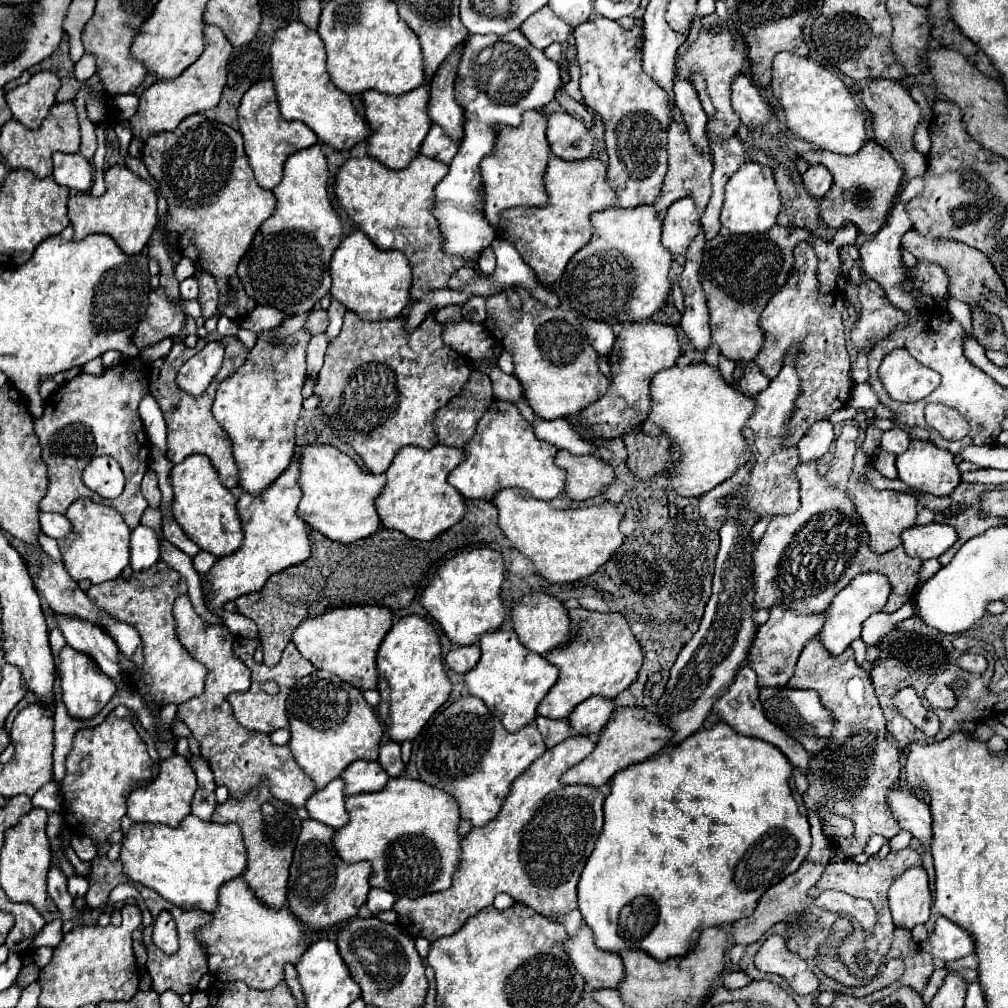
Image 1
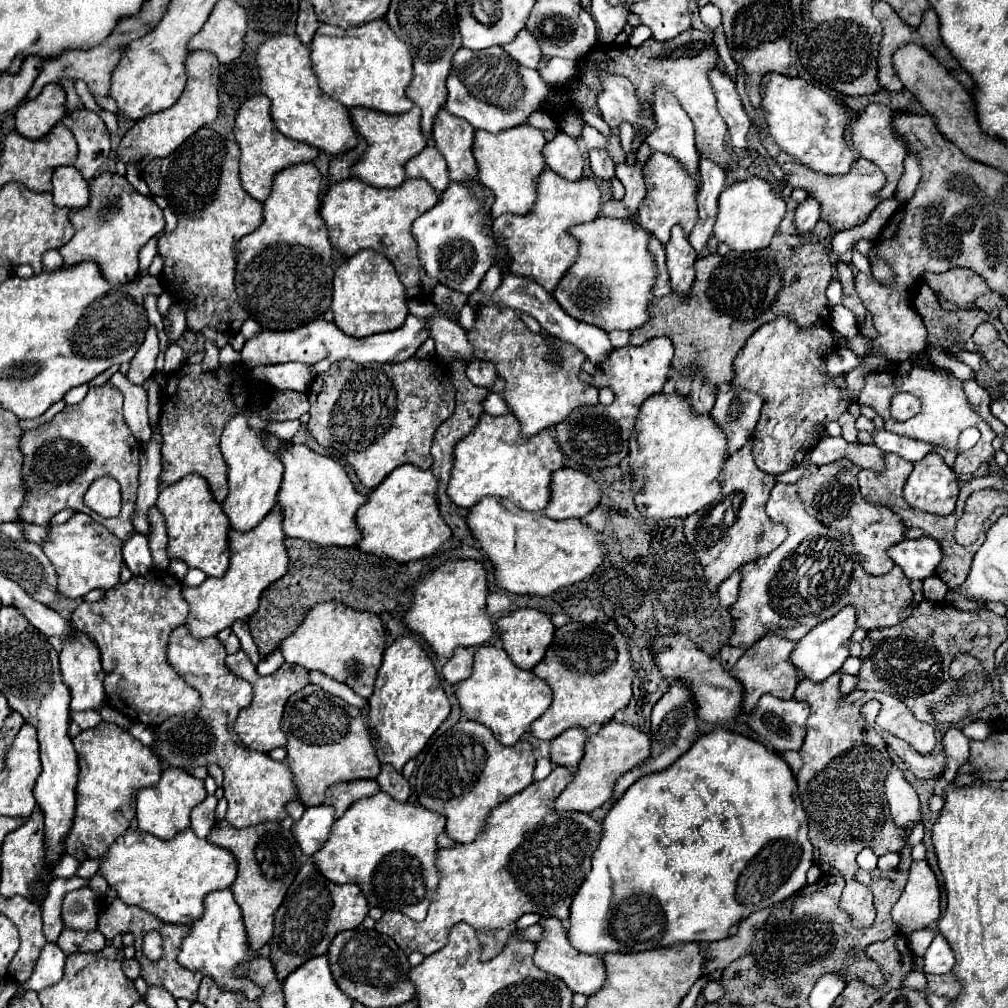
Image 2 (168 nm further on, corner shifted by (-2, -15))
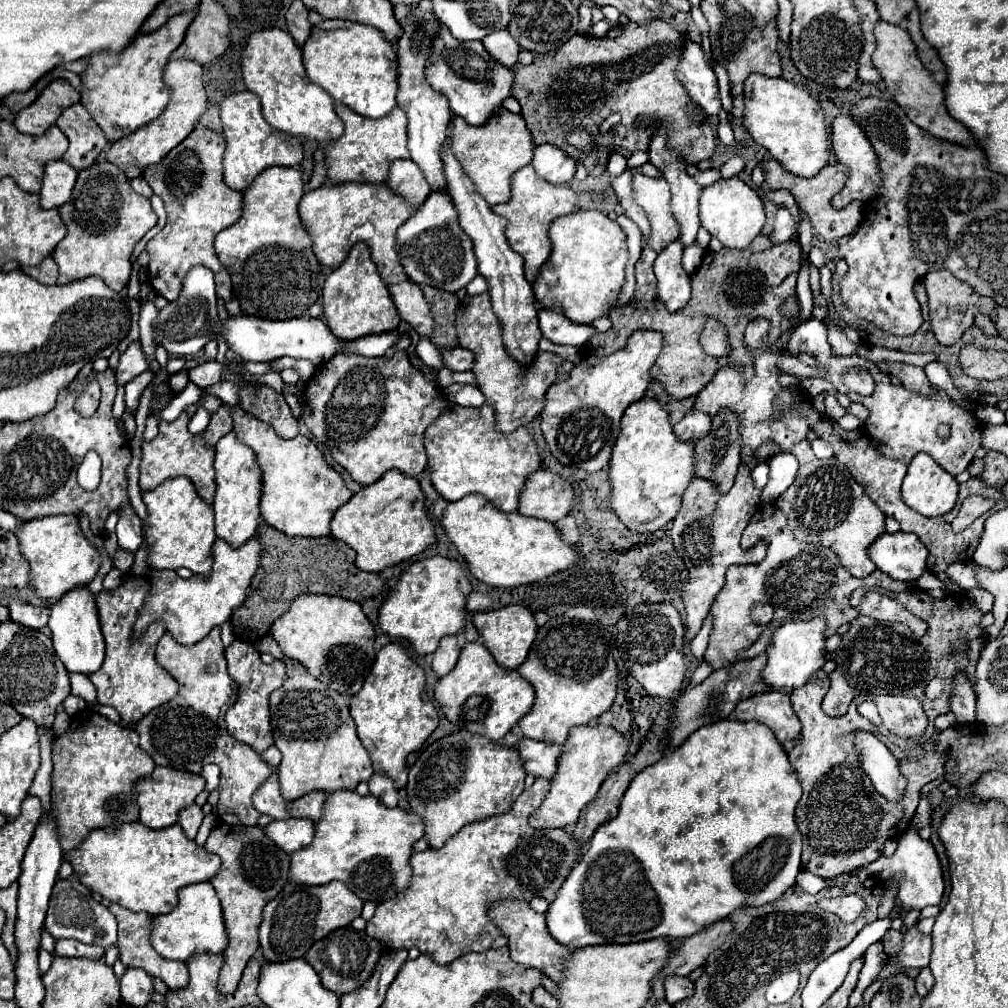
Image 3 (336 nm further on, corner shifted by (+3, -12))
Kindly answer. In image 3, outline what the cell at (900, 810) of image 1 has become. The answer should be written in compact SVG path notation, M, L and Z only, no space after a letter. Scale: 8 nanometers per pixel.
M869 733L855 735L855 751L861 751L863 769L869 775L875 789L887 801L901 801L907 779L901 777L899 761L893 757L893 753L875 735Z

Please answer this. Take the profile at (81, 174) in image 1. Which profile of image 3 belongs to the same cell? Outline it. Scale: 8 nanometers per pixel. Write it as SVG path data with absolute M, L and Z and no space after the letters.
M49 161L45 165L45 177L41 187L41 207L53 209L61 207L71 199L73 185L77 181L77 171L65 161Z

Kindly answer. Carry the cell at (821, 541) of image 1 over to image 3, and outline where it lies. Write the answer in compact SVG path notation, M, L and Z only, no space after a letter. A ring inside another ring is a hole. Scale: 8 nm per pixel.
M767 503L757 509L751 523L743 531L741 547L749 549L761 539L769 541L767 557L757 565L731 565L726 573L725 585L711 605L711 615L715 621L709 637L709 647L705 651L705 661L713 669L727 667L737 659L759 655L767 649L767 645L771 645L773 629L787 621L827 617L825 637L835 635L843 623L851 623L855 619L855 609L849 605L849 595L857 587L875 585L891 593L909 591L911 587L905 581L887 577L883 571L875 571L865 579L853 577L847 573L847 569L843 569L837 553L831 547L797 541L787 525L785 513L777 507L777 503ZM757 603L769 603L775 609L769 625L757 625L751 621L751 609Z

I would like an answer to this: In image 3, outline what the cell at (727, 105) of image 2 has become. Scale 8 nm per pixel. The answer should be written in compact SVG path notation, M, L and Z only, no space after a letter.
M687 41L685 53L681 57L677 71L679 71L677 77L683 83L683 87L689 91L691 99L699 103L699 107L707 115L719 115L723 107L721 107L717 77L713 69L709 67L699 43Z

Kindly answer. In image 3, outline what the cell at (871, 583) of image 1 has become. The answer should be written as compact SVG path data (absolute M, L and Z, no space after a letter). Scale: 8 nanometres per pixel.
M815 617L811 621L793 621L793 623L781 625L773 635L773 643L767 647L769 659L767 659L767 665L761 675L763 681L767 685L771 685L773 689L785 689L785 691L805 685L811 679L811 675L815 675L827 661L825 629L827 629L825 617Z

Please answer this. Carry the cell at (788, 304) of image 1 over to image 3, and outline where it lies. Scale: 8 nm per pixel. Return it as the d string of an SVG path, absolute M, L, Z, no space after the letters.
M755 319L755 321L751 321L747 325L743 343L745 343L745 349L751 351L753 371L755 371L749 381L745 379L741 367L723 367L709 381L709 385L701 393L697 393L697 397L695 397L695 409L699 409L699 411L707 411L709 415L715 415L721 409L731 409L731 411L735 411L741 417L741 447L743 447L741 449L741 461L747 463L749 467L755 467L759 463L759 459L755 457L755 449L759 449L759 445L763 445L767 441L773 441L775 445L781 447L781 451L791 451L799 441L803 441L807 437L807 431L809 431L809 423L797 411L797 407L785 411L781 417L775 417L773 401L775 401L777 393L787 389L793 395L801 395L803 393L803 387L801 387L803 377L793 375L797 383L789 385L789 387L783 387L783 385L777 383L779 377L785 375L785 371L779 367L779 359L785 353L771 349L769 339L767 339L769 327L771 325L769 325L767 319Z

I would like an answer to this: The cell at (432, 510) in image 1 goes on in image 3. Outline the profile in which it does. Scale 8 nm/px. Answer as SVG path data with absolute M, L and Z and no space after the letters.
M397 469L387 471L379 481L363 487L343 507L339 507L331 521L331 535L357 553L355 565L359 569L377 573L419 555L437 539L419 481Z

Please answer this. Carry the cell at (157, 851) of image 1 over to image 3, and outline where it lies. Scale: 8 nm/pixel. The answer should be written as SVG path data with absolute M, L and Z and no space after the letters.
M139 821L125 823L117 829L91 831L89 837L73 853L65 853L65 859L73 865L77 879L85 887L89 887L91 891L97 891L101 897L113 903L119 903L129 911L145 911L149 915L171 913L171 909L175 909L175 905L179 903L177 893L181 887L211 881L221 869L221 859L205 851L205 847L199 847L193 839L189 839L183 833L181 825L171 825L171 827L153 831Z

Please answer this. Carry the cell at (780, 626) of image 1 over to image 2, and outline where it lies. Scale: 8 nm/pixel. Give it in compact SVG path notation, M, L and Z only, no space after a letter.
M764 636L762 640L758 640L752 648L748 648L744 652L744 656L734 664L734 672L732 676L744 686L744 706L742 706L742 712L750 712L756 702L760 700L762 694L772 694L780 700L788 700L792 698L796 686L798 686L798 680L800 680L800 674L796 672L796 668L792 666L790 662L790 652L794 648L794 642L790 640L784 640L780 636Z

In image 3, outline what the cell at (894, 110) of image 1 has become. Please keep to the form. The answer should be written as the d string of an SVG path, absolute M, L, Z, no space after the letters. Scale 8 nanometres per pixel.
M839 115L831 127L831 141L833 141L831 147L833 147L833 153L837 155L837 161L845 163L849 167L849 181L845 183L843 191L833 197L833 205L839 209L839 207L849 205L855 199L859 199L863 203L873 201L875 193L879 193L879 185L881 185L881 181L879 181L879 157L877 157L875 149L871 149L867 135L859 129L859 125L855 125L855 119L851 115Z

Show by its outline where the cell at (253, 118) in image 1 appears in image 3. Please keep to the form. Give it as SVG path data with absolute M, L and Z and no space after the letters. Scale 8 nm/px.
M241 91L221 101L221 125L227 141L227 151L223 157L225 183L231 189L245 191L261 171L273 165L297 167L303 161L303 145L295 137L279 133L265 123L261 115L261 101L251 91Z

